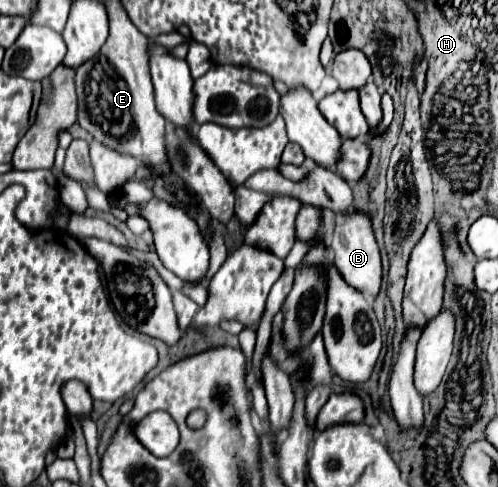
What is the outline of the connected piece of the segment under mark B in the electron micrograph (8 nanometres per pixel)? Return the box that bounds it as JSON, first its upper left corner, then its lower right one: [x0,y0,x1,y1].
[331,210,383,302]

